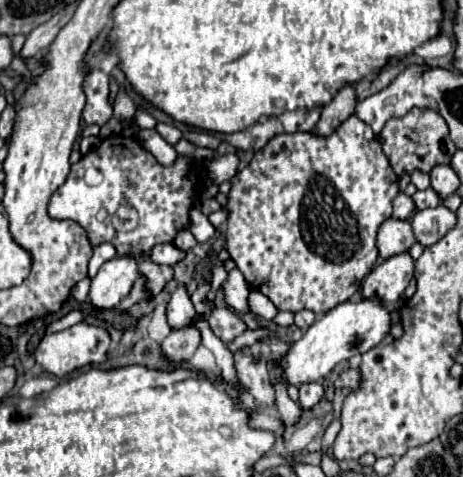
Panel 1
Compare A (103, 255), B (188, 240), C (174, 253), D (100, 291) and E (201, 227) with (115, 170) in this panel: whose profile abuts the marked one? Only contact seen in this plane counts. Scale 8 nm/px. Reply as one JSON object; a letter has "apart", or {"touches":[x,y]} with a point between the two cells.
{"A":{"touches":[110,243]},"B":{"touches":[177,234]},"C":{"touches":[158,244]},"D":{"touches":[128,257]},"E":{"touches":[189,216]}}

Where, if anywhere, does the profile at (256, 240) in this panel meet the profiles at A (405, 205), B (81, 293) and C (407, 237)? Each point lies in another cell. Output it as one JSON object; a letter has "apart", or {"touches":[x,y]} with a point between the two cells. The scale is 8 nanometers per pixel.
{"A":{"touches":[395,197]},"B":"apart","C":{"touches":[376,236]}}

